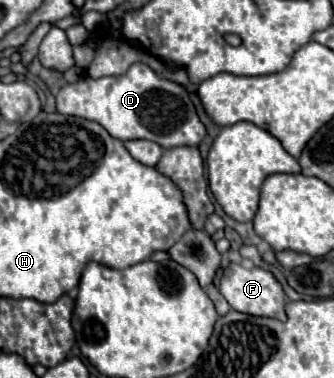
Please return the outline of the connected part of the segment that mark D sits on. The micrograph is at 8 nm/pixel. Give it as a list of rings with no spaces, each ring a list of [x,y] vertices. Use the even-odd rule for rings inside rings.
[[[142,62],[132,64],[124,76],[106,76],[98,80],[84,76],[76,84],[66,84],[56,94],[56,106],[60,114],[98,122],[110,136],[122,142],[150,140],[168,150],[176,146],[198,146],[206,136],[204,124],[198,120],[188,92],[176,82],[158,78]]]

